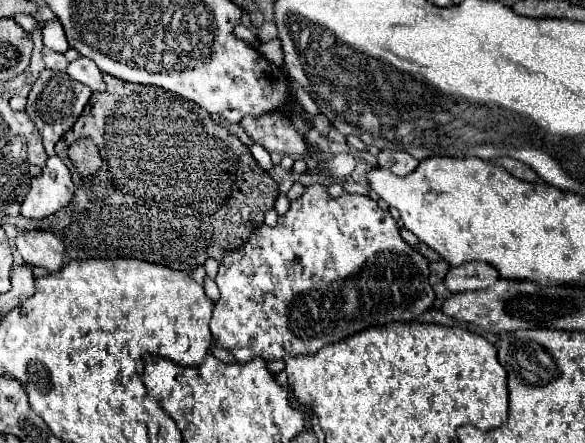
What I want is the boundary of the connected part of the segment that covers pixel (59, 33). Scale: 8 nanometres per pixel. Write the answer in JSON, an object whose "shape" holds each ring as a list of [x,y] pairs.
{"shape":[[[52,19],[46,25],[42,25],[42,35],[44,35],[44,45],[48,49],[54,49],[58,53],[64,53],[70,49],[64,29],[62,29],[62,23],[58,19]]]}

